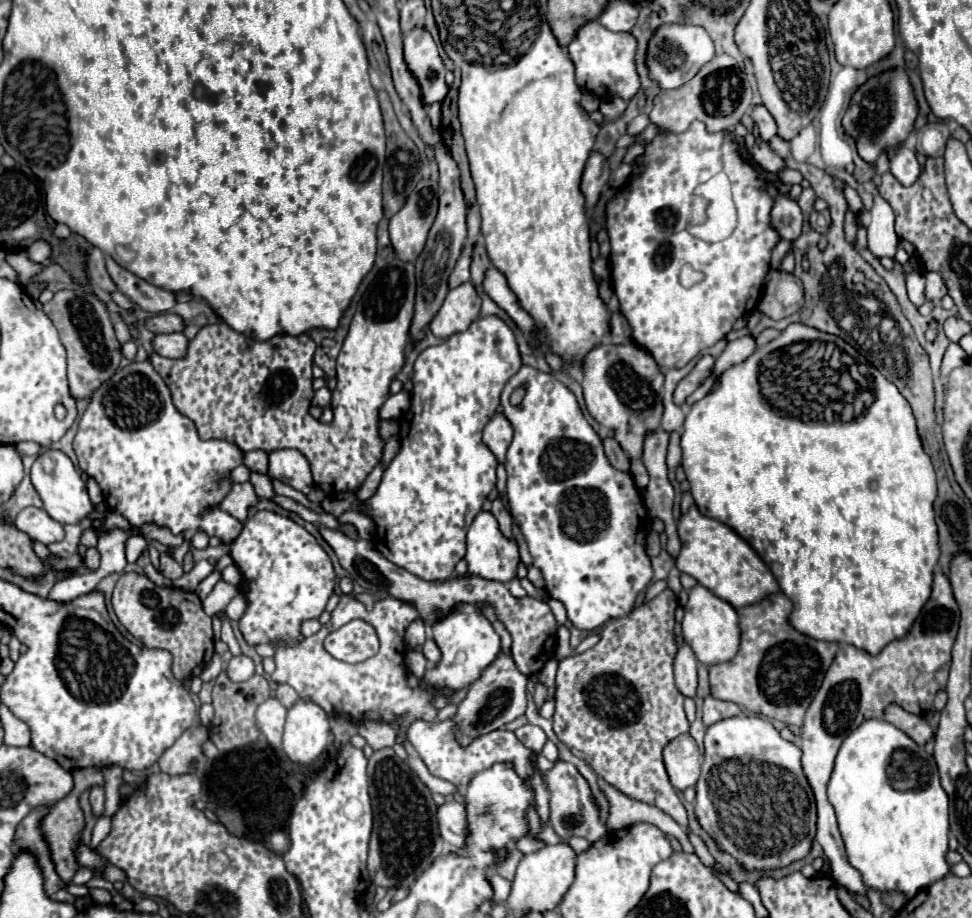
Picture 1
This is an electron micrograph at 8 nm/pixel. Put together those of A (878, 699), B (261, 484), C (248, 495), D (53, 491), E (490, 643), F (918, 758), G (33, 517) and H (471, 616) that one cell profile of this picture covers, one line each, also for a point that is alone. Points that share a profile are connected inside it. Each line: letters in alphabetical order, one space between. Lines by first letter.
A
B
C
D
E H
F
G

